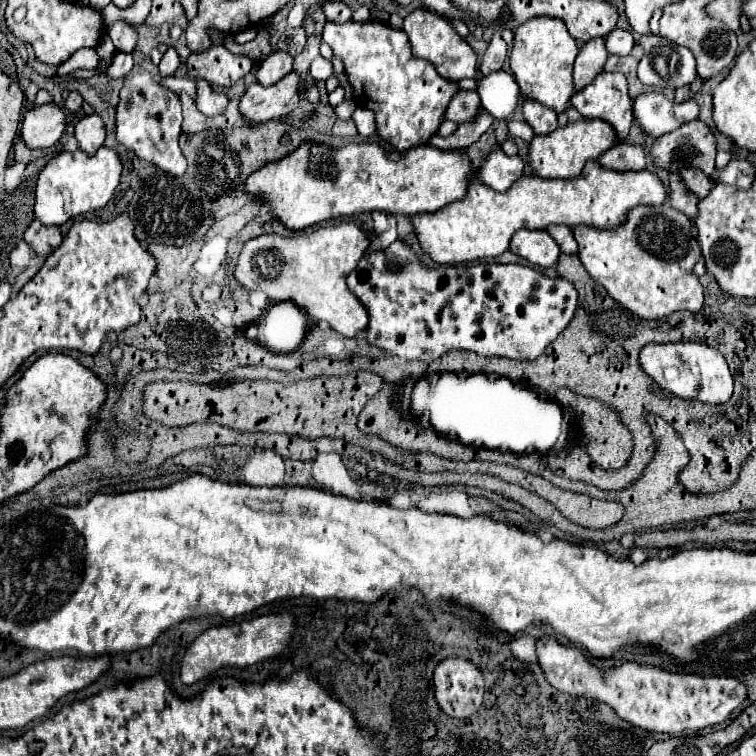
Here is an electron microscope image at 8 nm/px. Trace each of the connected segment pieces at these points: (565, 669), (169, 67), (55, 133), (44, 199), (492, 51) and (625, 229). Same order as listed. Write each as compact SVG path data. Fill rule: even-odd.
M554 640L538 642L538 656L546 680L556 690L602 700L612 706L622 720L648 732L678 734L682 730L700 730L720 724L746 698L746 688L734 678L668 674L660 668L640 666L634 662L620 668L610 668L602 678L602 672L590 664L580 648L564 648Z
M168 48L168 50L164 52L164 56L162 56L160 64L158 64L160 76L162 76L162 78L174 76L178 68L180 68L180 58L178 58L178 54L176 54L176 50L174 50L174 48Z
M44 104L28 110L22 120L20 136L28 148L54 146L66 128L66 116L56 104Z
M102 146L94 156L86 156L82 150L60 152L54 156L38 174L36 180L36 204L34 216L48 226L62 226L72 218L72 202L74 202L74 218L86 212L100 210L112 198L122 174L120 158L114 150Z
M492 36L492 42L490 42L490 46L484 54L482 66L480 66L482 76L488 76L488 74L500 70L504 64L504 58L506 58L506 42L500 36Z
M668 204L634 208L626 224L614 232L578 226L574 228L574 238L578 242L578 258L588 274L636 316L660 320L678 310L698 312L702 308L702 284L692 272L702 256L696 226Z

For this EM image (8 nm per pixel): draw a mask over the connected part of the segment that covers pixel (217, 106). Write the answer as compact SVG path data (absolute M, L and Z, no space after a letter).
M204 80L196 82L198 88L198 110L206 116L220 116L226 112L228 98L224 92L212 90Z

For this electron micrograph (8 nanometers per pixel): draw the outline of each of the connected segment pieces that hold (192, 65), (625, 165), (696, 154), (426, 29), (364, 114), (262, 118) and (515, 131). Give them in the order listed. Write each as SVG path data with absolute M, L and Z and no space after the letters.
M212 46L204 54L188 56L186 64L192 76L204 72L206 82L216 90L232 88L236 82L244 80L254 66L247 56L230 54L228 50L220 50L220 46Z
M616 144L616 148L610 148L608 152L604 152L598 162L608 168L608 170L616 170L616 172L628 172L628 170L644 170L646 168L646 158L640 146L634 144Z
M694 120L684 124L682 128L660 136L652 146L652 158L656 166L670 168L670 170L682 170L686 168L698 168L706 176L712 176L714 172L714 158L716 158L716 136L710 132L710 128L702 120Z
M420 8L414 10L410 16L404 18L404 32L410 38L412 44L412 52L418 58L430 60L436 68L436 72L440 76L444 76L446 80L452 82L460 82L464 78L476 78L478 70L476 70L476 54L474 50L466 44L464 38L460 38L454 28L448 24L448 20L436 16L436 12L428 10L428 8Z
M358 106L354 110L354 114L352 114L352 120L354 120L354 124L356 124L356 128L358 128L362 138L368 138L368 136L372 136L376 132L376 128L374 128L374 114L368 108L360 108Z
M294 70L274 86L250 84L240 98L240 112L252 122L268 122L282 118L298 108L300 102L300 74Z
M508 120L508 130L510 130L510 136L514 136L514 138L522 138L524 142L532 142L534 140L534 130L526 124L526 122L510 122Z

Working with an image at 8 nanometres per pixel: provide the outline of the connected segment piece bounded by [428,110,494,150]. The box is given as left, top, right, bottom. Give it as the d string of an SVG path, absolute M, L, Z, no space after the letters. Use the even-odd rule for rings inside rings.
M480 110L480 116L478 116L476 122L472 122L472 124L460 124L458 130L456 130L452 136L448 136L448 138L442 138L442 136L436 134L436 136L430 138L428 144L436 146L436 148L440 148L440 150L460 150L460 148L468 148L470 144L474 144L474 142L492 126L492 122L494 122L494 118L492 118L488 112Z

